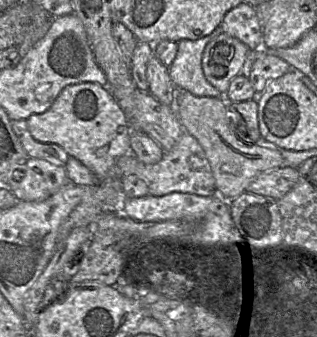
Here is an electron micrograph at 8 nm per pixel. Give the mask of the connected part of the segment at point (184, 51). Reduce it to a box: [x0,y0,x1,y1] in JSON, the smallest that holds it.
[168,27,224,97]

